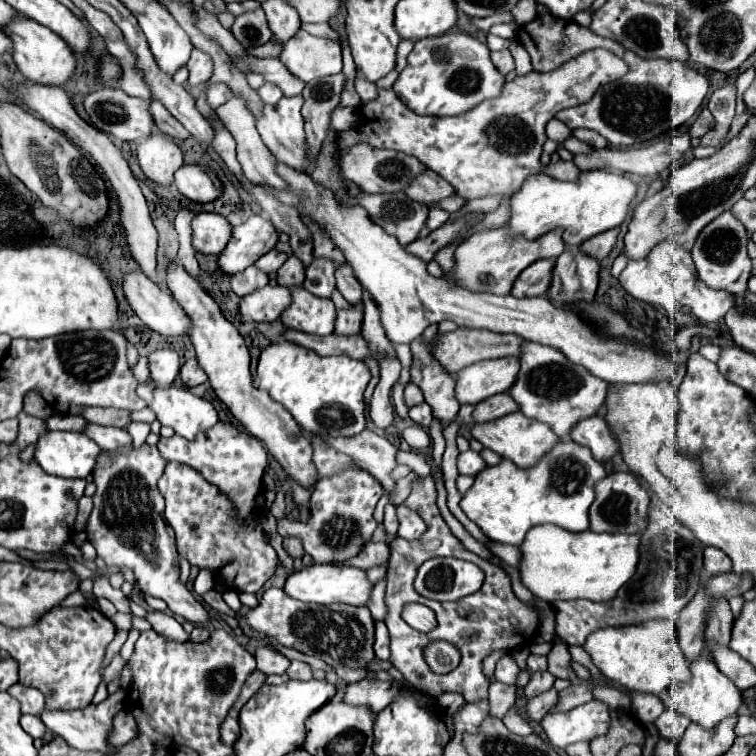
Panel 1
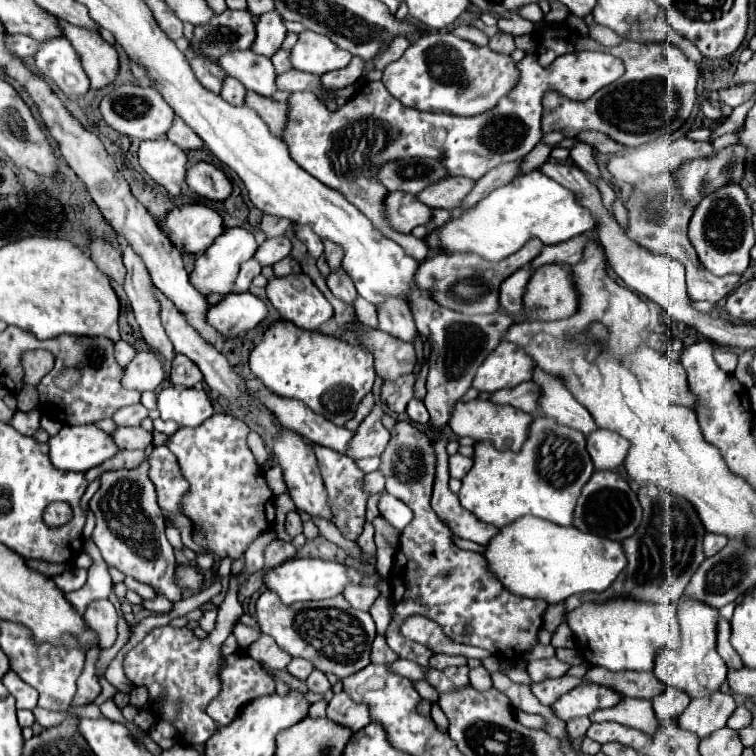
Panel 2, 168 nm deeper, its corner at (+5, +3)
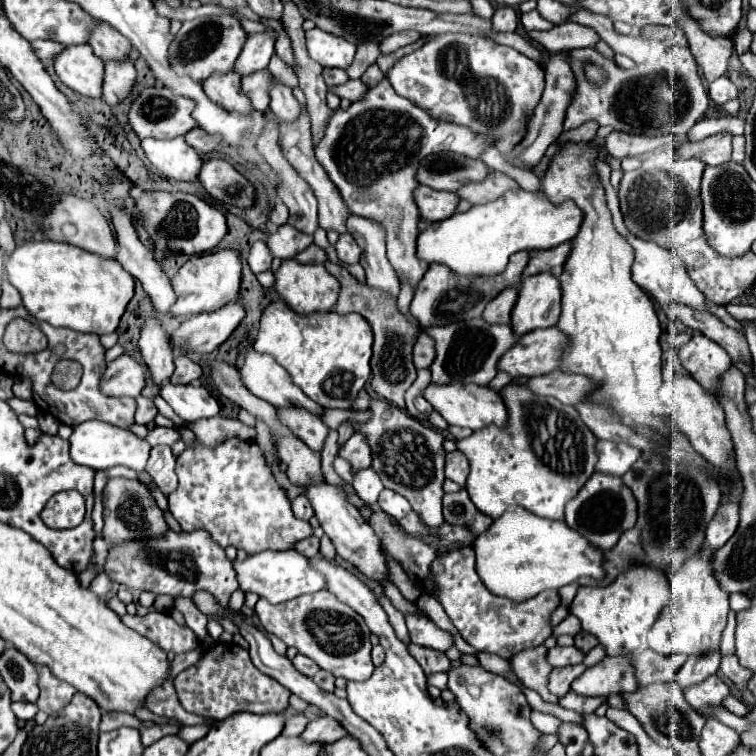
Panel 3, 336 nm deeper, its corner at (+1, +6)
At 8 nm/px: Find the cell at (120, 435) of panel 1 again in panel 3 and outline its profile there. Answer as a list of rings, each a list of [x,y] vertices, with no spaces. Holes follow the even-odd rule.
[[[154,427],[150,429],[146,441],[150,445],[174,445],[180,439],[180,431],[174,429],[166,429],[166,427]]]

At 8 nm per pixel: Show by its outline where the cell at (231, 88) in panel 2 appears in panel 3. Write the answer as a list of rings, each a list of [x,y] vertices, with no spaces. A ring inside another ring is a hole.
[[[262,69],[262,71],[258,71],[258,73],[252,73],[252,75],[242,77],[242,89],[244,89],[244,93],[250,97],[252,105],[254,105],[258,111],[268,109],[270,89],[272,89],[276,83],[280,83],[280,81],[276,81],[276,77],[274,77],[268,69]]]

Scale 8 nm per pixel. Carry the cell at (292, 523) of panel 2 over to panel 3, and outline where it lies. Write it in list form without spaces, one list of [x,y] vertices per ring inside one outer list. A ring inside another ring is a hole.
[[[304,493],[292,501],[292,511],[298,519],[304,519],[304,521],[308,521],[314,515],[314,509],[312,509],[312,505]]]

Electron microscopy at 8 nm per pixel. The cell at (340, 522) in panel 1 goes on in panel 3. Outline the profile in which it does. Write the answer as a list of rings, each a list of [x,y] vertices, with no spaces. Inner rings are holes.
[[[278,407],[276,411],[282,425],[286,425],[296,437],[302,437],[302,441],[310,449],[322,451],[328,427],[318,417],[314,417],[310,411],[302,407]]]

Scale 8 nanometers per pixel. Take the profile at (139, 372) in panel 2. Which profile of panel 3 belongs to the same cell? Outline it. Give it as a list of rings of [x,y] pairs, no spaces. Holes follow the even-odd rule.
[[[120,355],[118,359],[106,365],[106,371],[100,381],[100,391],[108,397],[138,397],[146,383],[146,369],[138,361],[128,355]]]

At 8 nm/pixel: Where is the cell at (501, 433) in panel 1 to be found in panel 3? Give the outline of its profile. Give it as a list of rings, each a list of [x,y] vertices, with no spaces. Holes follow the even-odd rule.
[[[430,383],[424,389],[424,399],[448,421],[448,425],[458,425],[458,427],[468,427],[472,431],[482,429],[486,425],[498,425],[504,427],[506,425],[506,405],[502,401],[502,397],[490,389],[490,387],[482,387],[482,385],[466,385],[466,383],[450,383],[450,385],[438,385],[438,383]]]

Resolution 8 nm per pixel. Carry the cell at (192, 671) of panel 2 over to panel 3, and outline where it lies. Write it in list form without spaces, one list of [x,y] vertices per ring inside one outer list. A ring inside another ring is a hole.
[[[150,611],[148,615],[122,615],[122,621],[138,631],[140,635],[148,637],[154,641],[158,647],[164,651],[174,651],[174,653],[184,653],[190,649],[198,647],[196,635],[188,627],[180,627],[168,613],[160,611]]]

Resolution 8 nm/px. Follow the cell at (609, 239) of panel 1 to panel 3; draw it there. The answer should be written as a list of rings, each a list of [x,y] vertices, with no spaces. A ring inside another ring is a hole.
[[[562,243],[558,247],[552,249],[544,249],[544,251],[530,251],[530,259],[528,265],[522,273],[522,277],[530,277],[530,275],[538,275],[538,273],[552,273],[554,277],[558,277],[562,273],[564,261],[570,253],[570,243]]]

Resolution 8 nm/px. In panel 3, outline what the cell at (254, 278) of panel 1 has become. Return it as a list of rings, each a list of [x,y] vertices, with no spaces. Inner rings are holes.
[[[254,241],[250,245],[250,251],[248,251],[248,265],[252,269],[252,273],[262,273],[262,271],[268,271],[270,265],[272,265],[272,253],[268,249],[268,245],[264,241]]]

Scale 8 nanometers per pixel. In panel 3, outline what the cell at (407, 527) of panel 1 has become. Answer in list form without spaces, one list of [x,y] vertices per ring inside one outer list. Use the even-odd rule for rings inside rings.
[[[382,489],[380,497],[378,497],[378,505],[382,511],[386,511],[388,515],[392,515],[396,519],[402,519],[410,511],[410,503],[402,495],[398,495],[390,489]]]

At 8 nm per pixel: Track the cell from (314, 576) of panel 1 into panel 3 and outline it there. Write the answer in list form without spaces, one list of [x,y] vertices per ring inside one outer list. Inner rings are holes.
[[[260,551],[254,555],[248,555],[244,561],[234,561],[234,571],[238,575],[240,589],[244,593],[256,593],[258,597],[264,597],[272,605],[296,599],[306,593],[316,593],[324,589],[324,577],[322,573],[310,569],[310,563],[304,555],[298,551]]]

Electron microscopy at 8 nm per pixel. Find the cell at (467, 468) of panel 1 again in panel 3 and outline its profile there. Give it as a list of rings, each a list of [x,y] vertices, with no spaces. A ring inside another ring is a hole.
[[[452,451],[446,453],[446,467],[444,467],[444,475],[450,481],[456,481],[458,485],[464,487],[466,477],[468,477],[468,461],[460,451]]]

